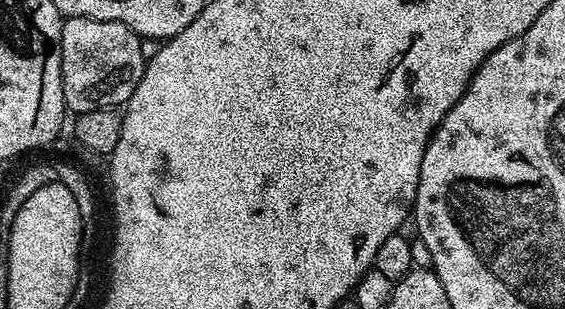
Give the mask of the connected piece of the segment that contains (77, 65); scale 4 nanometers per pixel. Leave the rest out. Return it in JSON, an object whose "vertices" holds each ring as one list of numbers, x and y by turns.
{"vertices":[[70,16,61,25,61,81,66,109,70,113,80,114,91,110,117,108,124,106,135,94,135,86,143,78,147,63,147,52,141,49,142,37,134,34,123,22,96,20,82,16]]}

